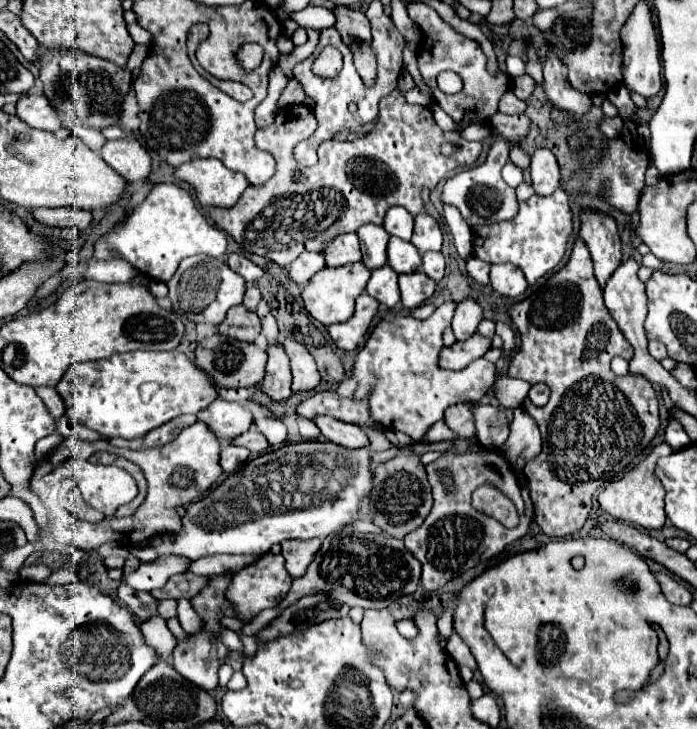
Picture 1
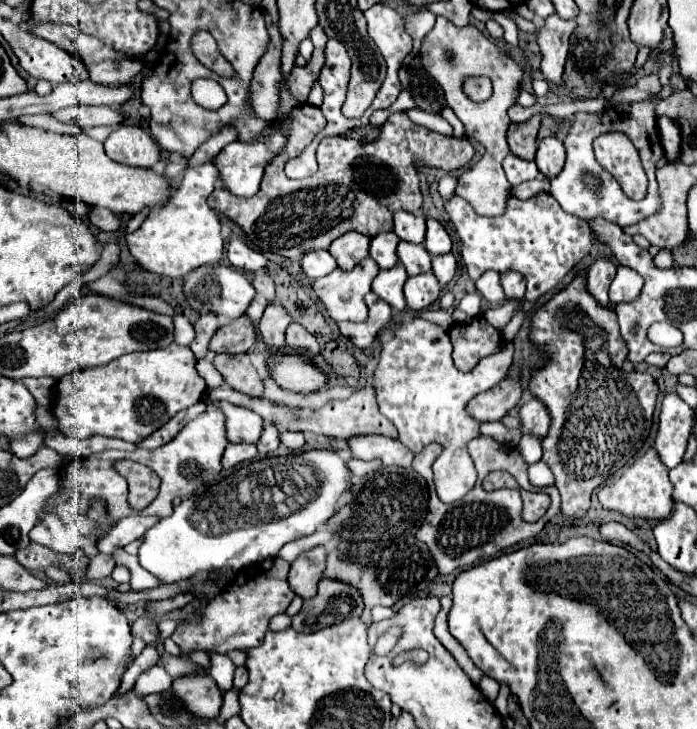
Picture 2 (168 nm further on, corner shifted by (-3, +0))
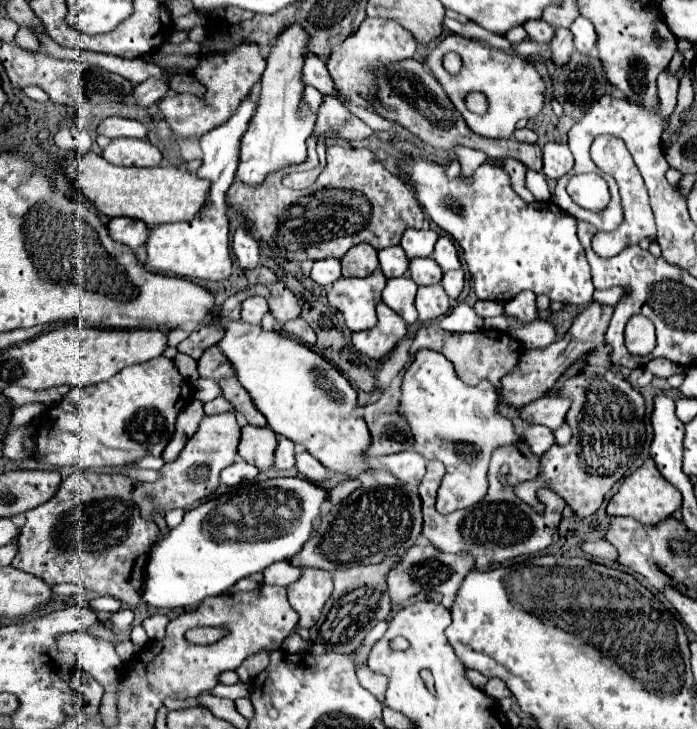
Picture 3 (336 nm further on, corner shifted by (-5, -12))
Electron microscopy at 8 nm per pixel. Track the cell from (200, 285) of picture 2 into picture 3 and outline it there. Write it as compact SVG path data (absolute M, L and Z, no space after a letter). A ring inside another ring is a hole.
M250 296L242 304L242 320L250 324L260 324L266 312L268 312L268 302L264 296Z

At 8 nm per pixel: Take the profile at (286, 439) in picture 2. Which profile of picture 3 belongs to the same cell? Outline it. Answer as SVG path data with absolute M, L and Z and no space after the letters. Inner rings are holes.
M308 452L296 454L296 468L312 484L324 484L332 476L330 470L324 468L318 460L314 460L314 456L310 456Z

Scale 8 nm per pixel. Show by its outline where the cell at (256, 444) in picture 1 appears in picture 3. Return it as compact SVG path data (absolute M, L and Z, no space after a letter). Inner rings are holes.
M278 436L278 448L276 448L274 466L280 468L280 470L288 470L288 468L296 466L296 460L294 460L294 442L292 440L288 440L284 436Z

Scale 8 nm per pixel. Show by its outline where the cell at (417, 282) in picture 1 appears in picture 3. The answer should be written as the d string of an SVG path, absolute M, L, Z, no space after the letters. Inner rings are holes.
M440 284L420 286L416 296L416 308L418 308L418 320L430 322L450 312L450 298L446 296Z

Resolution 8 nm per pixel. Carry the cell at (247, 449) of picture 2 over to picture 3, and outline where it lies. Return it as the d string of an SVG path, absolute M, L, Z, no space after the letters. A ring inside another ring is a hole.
M236 460L232 466L222 470L220 482L226 486L240 486L240 484L254 482L256 476L258 476L258 468L254 468L252 464L244 462L244 460Z

